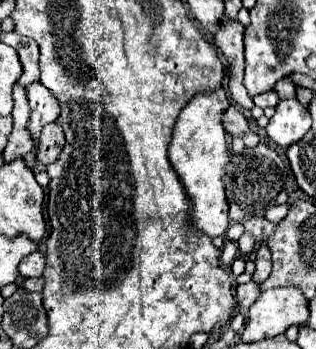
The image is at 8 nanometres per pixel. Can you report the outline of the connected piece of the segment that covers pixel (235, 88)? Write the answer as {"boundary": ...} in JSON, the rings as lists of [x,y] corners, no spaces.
{"boundary":[[[223,18],[221,26],[215,34],[217,48],[225,54],[229,64],[229,92],[231,98],[245,110],[253,108],[253,100],[249,98],[243,86],[243,24],[239,20]]]}

